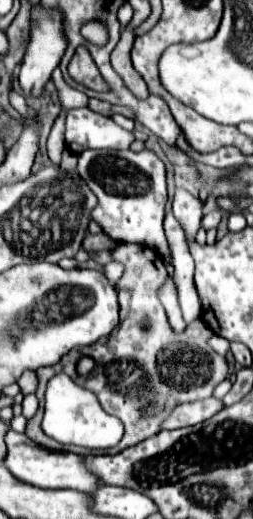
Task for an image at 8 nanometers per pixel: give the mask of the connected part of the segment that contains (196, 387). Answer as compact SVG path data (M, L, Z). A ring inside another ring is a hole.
M123 243L119 247L113 249L113 259L115 261L121 261L125 265L125 273L123 277L117 281L117 293L119 293L119 303L121 303L121 313L131 313L133 317L125 317L121 323L119 323L119 329L113 331L111 335L99 339L97 343L89 345L89 347L79 347L79 349L73 349L71 353L67 353L57 365L53 367L41 367L37 369L37 379L39 379L39 387L35 391L37 399L39 399L39 405L43 407L43 391L45 391L45 383L51 375L63 371L67 373L73 381L77 381L77 385L93 391L101 403L101 407L119 417L125 425L125 435L123 439L115 445L115 447L109 447L107 451L103 453L119 453L151 435L155 435L159 431L159 425L161 421L167 419L167 413L171 413L171 409L183 401L197 401L197 399L207 399L211 397L213 389L217 383L221 383L225 377L227 377L227 361L225 357L219 357L217 353L211 353L211 349L207 347L207 337L213 335L209 329L205 331L205 325L203 321L195 321L193 323L193 331L183 331L183 333L173 333L169 323L167 323L167 315L165 315L165 309L159 301L159 289L165 285L167 281L167 271L165 271L165 265L163 265L163 259L159 257L159 253L155 253L153 249L147 249L143 245L131 245L131 243ZM83 355L89 355L95 359L95 369L93 373L89 375L79 375L77 373L77 361L83 357Z

